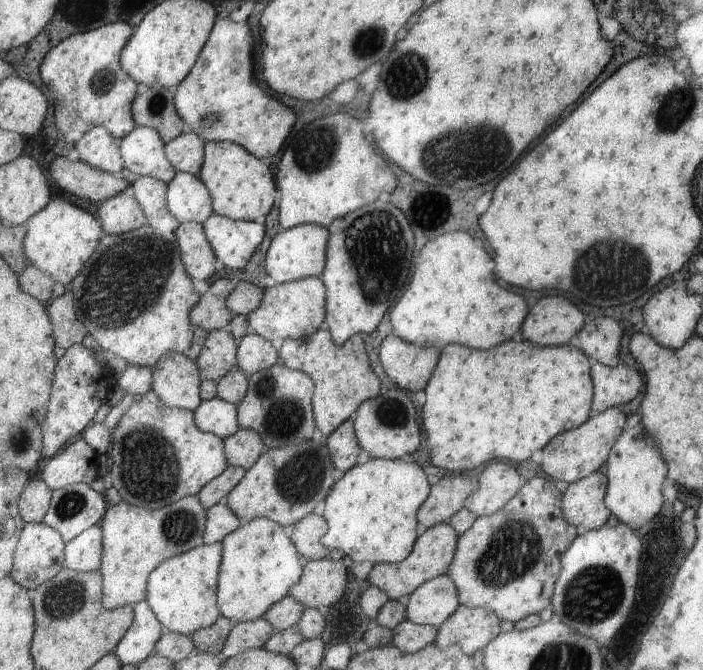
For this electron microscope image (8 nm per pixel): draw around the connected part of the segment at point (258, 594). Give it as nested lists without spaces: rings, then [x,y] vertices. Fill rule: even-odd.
[[[255,517],[239,525],[221,540],[216,601],[221,617],[233,623],[252,621],[278,600],[287,595],[291,585],[297,584],[302,571],[297,549],[283,533],[283,527],[265,517]]]

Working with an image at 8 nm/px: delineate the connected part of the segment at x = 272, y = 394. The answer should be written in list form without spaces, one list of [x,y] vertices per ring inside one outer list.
[[[277,363],[247,376],[248,387],[242,402],[236,405],[239,429],[251,429],[267,449],[294,447],[309,441],[313,434],[312,394],[314,384],[304,372]]]

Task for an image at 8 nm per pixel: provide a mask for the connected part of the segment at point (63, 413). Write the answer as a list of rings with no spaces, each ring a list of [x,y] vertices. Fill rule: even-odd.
[[[81,343],[65,349],[62,357],[56,360],[47,410],[41,423],[43,457],[51,458],[57,454],[69,442],[79,438],[84,428],[92,422],[95,411],[106,402],[106,394],[115,384],[115,376],[107,366],[111,360],[112,357],[107,355],[105,361],[97,362]]]

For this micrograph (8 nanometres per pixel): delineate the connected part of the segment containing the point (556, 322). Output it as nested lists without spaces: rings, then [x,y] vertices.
[[[550,294],[540,296],[540,299],[528,308],[527,316],[520,326],[522,338],[542,347],[567,345],[569,338],[577,334],[584,325],[583,318],[583,314],[565,298]]]

